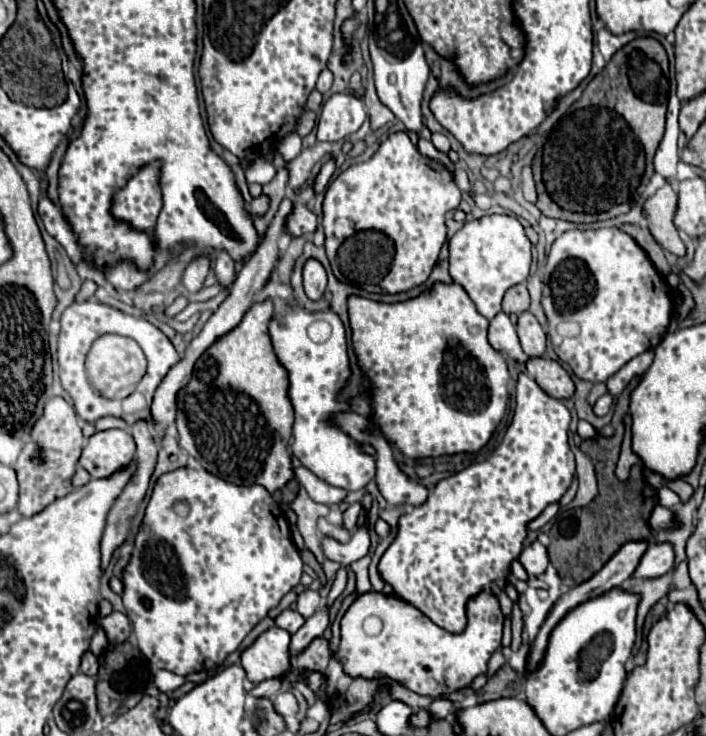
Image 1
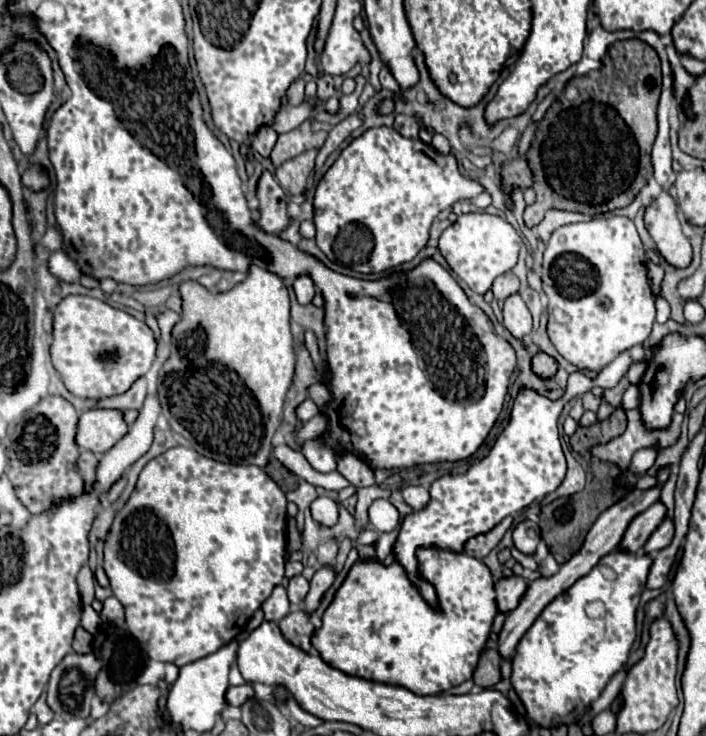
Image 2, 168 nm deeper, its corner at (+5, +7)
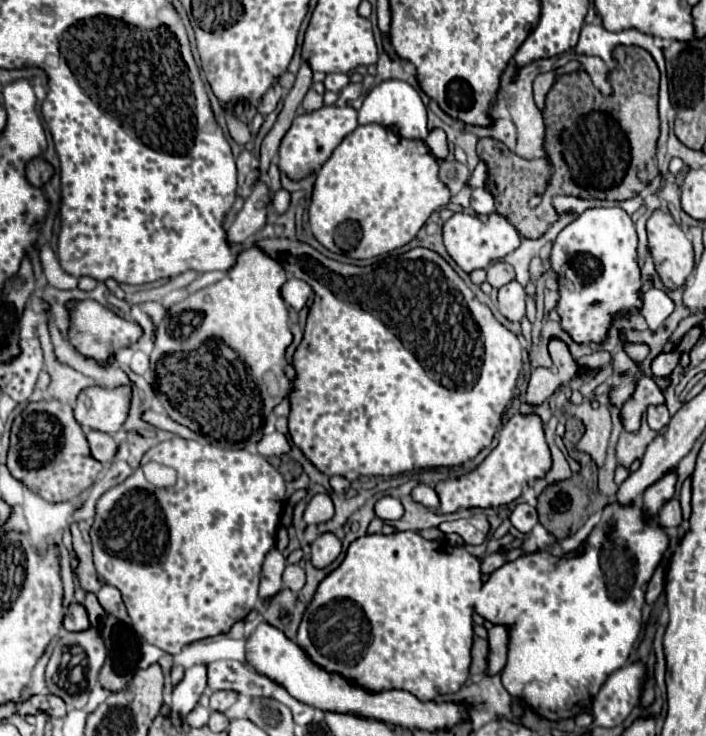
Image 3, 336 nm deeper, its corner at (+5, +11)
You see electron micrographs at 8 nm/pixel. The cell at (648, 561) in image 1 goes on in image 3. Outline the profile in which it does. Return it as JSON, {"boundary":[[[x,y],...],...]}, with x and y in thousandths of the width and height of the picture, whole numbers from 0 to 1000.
{"boundary":[[[950,677],[948,682],[942,682],[942,688],[936,690],[936,696],[931,698],[931,709],[939,717],[956,717],[956,715],[962,715],[962,709],[967,709],[965,685],[962,685],[959,677]]]}

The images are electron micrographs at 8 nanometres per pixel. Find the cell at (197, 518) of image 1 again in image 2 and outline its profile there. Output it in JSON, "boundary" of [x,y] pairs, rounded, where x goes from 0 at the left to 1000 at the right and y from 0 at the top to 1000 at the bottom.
{"boundary":[[[242,609],[239,614],[217,622],[197,644],[194,660],[180,679],[180,685],[166,696],[157,723],[149,734],[149,777],[157,788],[160,810],[174,821],[180,853],[188,867],[194,867],[201,883],[208,886],[211,894],[225,899],[242,899],[248,905],[271,902],[282,894],[290,894],[302,886],[307,886],[313,878],[324,875],[339,859],[336,842],[353,842],[361,829],[370,826],[370,821],[384,810],[387,799],[401,793],[404,788],[404,755],[407,755],[407,731],[404,731],[404,712],[407,712],[407,679],[404,671],[395,666],[395,660],[373,641],[373,636],[364,633],[333,633],[333,630],[313,630],[307,625],[296,625],[273,609]]]}

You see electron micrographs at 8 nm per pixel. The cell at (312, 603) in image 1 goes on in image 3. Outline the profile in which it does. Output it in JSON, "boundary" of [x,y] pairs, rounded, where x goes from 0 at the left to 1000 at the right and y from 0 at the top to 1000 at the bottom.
{"boundary":[[[407,766],[404,769],[401,796],[415,802],[415,804],[424,804],[432,796],[432,777],[429,777],[429,772],[424,766]]]}

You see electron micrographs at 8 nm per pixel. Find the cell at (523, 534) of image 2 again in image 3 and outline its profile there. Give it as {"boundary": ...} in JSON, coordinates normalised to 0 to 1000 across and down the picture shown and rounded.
{"boundary":[[[732,685],[729,690],[727,690],[727,696],[724,696],[724,712],[735,720],[735,723],[741,723],[741,726],[746,726],[746,723],[752,723],[752,717],[761,712],[761,693],[755,690],[755,688],[749,688],[749,685]]]}

